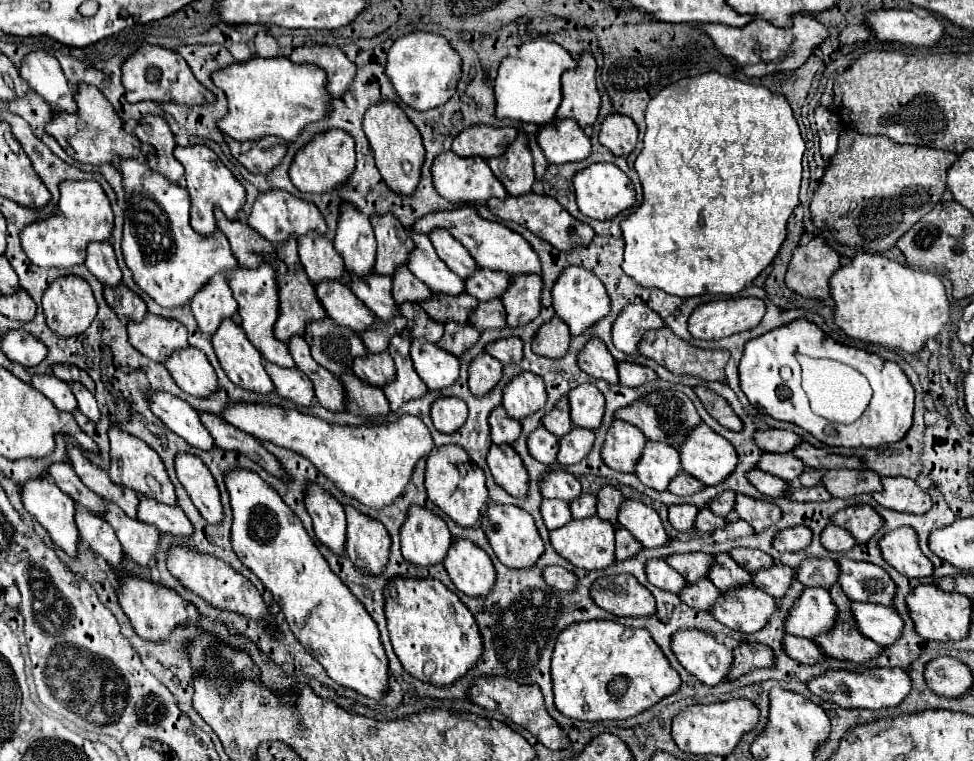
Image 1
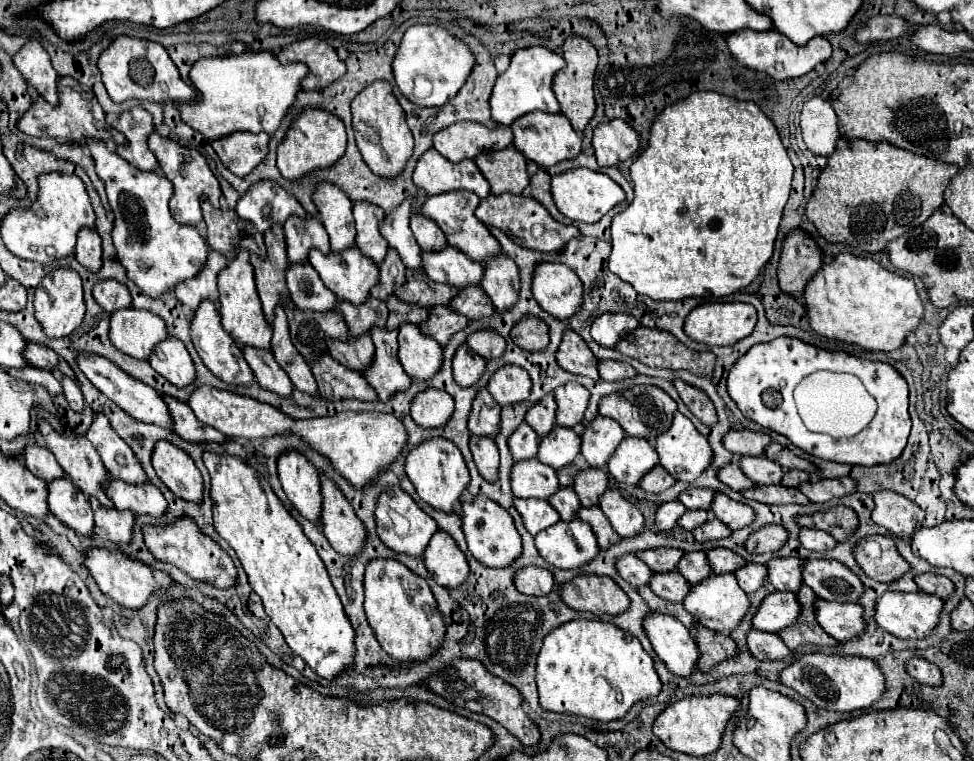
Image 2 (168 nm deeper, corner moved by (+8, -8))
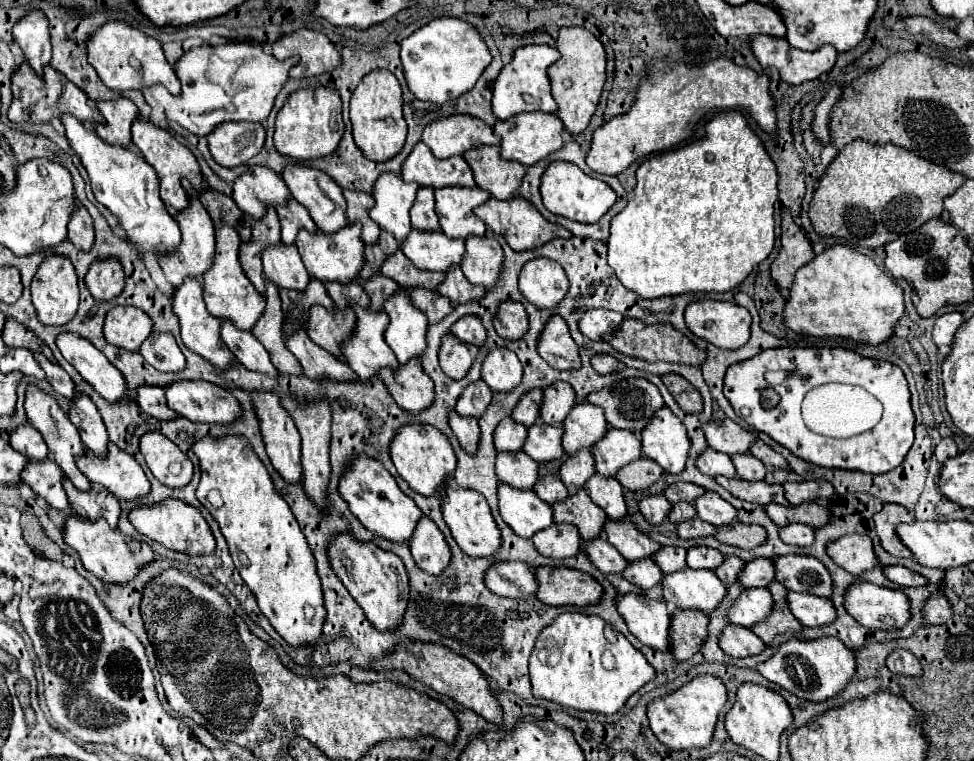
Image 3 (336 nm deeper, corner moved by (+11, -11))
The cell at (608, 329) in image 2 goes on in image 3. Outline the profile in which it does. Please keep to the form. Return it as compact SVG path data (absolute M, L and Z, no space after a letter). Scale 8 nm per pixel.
M588 309L588 313L582 315L582 319L578 321L578 329L582 335L600 341L602 335L612 333L618 329L622 321L622 315L610 309Z

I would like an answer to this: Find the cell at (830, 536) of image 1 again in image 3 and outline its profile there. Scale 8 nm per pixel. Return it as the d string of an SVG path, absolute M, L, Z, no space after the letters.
M802 523L786 525L778 531L778 535L788 545L812 545L812 541L814 541L814 529L808 525L802 525Z

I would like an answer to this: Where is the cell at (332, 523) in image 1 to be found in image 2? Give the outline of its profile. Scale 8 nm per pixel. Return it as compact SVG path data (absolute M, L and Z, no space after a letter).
M299 452L281 454L277 468L279 468L279 480L291 504L311 524L321 526L323 494L321 494L319 472Z

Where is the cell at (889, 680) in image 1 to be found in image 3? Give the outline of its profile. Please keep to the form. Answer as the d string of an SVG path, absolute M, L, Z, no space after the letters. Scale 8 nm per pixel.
M790 637L778 645L776 653L768 661L756 665L756 669L768 681L778 683L796 697L810 701L824 701L842 691L844 685L848 685L852 673L856 673L856 659L854 653L838 637L820 637L808 641Z

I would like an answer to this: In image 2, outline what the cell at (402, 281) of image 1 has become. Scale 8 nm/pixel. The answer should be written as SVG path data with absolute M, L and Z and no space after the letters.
M395 250L387 252L387 258L383 260L383 266L379 266L379 284L371 292L371 296L379 300L387 300L395 294L397 288L405 286L405 266L399 262L399 256Z

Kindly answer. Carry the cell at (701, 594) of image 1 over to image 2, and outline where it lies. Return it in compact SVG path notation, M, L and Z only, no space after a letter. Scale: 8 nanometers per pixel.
M655 574L655 578L649 582L649 588L667 602L683 602L687 594L691 592L689 582L679 574Z

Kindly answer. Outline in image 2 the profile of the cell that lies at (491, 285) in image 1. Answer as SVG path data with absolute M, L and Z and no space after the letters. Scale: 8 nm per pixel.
M447 246L441 252L423 252L423 266L425 274L439 284L449 284L459 290L467 286L481 286L483 280L483 266L479 262L469 260L465 254Z

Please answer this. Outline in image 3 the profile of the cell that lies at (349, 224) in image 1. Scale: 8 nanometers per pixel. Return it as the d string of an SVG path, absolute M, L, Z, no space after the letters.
M296 163L296 165L284 167L282 179L286 181L292 197L308 209L308 213L312 215L312 219L320 231L334 233L348 223L346 221L346 199L342 195L342 189L336 185L336 181L332 181L332 177L328 177L326 173L320 173L320 169L304 167L304 165Z

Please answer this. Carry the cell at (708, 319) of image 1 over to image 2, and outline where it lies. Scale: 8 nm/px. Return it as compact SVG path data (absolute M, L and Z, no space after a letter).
M711 302L691 310L685 334L707 346L729 346L747 338L757 324L757 312L743 302Z

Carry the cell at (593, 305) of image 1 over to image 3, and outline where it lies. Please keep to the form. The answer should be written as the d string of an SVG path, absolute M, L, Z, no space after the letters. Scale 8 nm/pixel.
M536 257L522 267L518 289L526 301L538 309L548 309L564 299L564 293L568 293L568 279L556 261L548 257Z

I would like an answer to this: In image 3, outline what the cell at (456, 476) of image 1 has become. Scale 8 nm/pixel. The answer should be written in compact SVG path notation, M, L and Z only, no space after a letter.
M412 421L412 425L406 423L400 429L396 429L390 443L390 457L396 465L396 471L410 485L410 489L422 495L432 495L442 485L444 477L448 473L454 473L456 469L456 455L452 451L448 437L426 423Z

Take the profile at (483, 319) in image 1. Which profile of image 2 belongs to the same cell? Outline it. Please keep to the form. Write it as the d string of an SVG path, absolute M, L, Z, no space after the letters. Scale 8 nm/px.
M479 286L475 290L463 290L455 302L451 302L453 312L467 316L469 320L479 320L479 318L491 318L495 314L495 308L491 306L491 300Z

